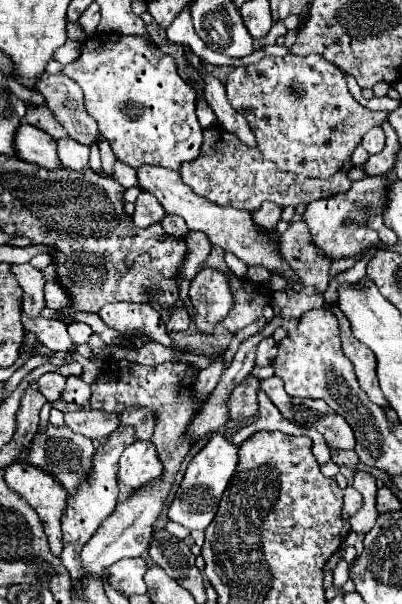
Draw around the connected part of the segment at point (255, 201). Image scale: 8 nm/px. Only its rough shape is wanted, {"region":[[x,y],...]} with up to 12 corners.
{"region":[[219,124],[183,182],[217,206],[297,206],[351,186],[269,168]]}

